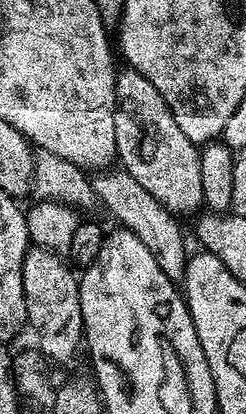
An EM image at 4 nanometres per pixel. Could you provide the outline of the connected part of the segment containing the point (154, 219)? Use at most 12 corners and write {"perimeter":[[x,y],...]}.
{"perimeter":[[126,171],[90,181],[95,199],[138,234],[158,270],[183,281],[181,221]]}

